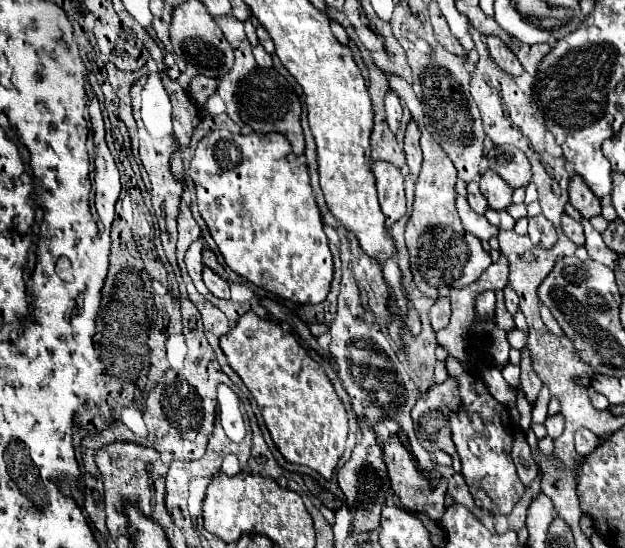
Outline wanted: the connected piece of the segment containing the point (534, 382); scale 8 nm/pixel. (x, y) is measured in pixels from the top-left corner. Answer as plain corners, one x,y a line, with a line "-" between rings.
523,348
521,354
523,354
521,364
519,364
519,366
521,366
521,390
523,390
527,402
529,402
531,408
533,408
533,404
537,402
537,396
539,396
539,392
541,392
541,388
543,388
543,382
539,380
539,376
535,374
535,370
531,368
531,358
529,358
527,348

